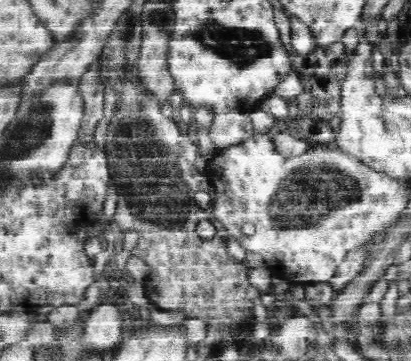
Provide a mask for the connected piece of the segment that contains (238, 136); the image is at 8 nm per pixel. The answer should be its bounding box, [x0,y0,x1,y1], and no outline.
[209,110,253,149]

